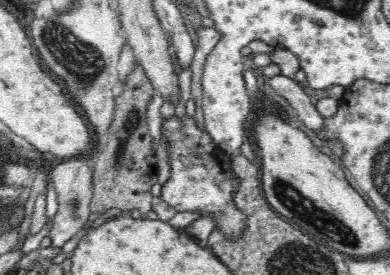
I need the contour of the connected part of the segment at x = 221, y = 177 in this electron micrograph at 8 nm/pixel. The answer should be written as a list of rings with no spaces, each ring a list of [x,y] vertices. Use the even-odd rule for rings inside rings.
[[[175,115],[162,119],[162,134],[166,136],[170,144],[170,178],[162,185],[161,196],[164,201],[174,206],[178,212],[199,212],[200,216],[206,213],[212,213],[218,217],[218,224],[228,237],[237,239],[241,235],[241,230],[245,227],[245,216],[235,209],[233,203],[232,192],[233,180],[235,179],[234,171],[232,171],[231,157],[224,158],[224,151],[217,147],[211,136],[207,134],[206,129],[201,130],[196,125],[194,117],[184,116],[184,120],[177,120]]]

